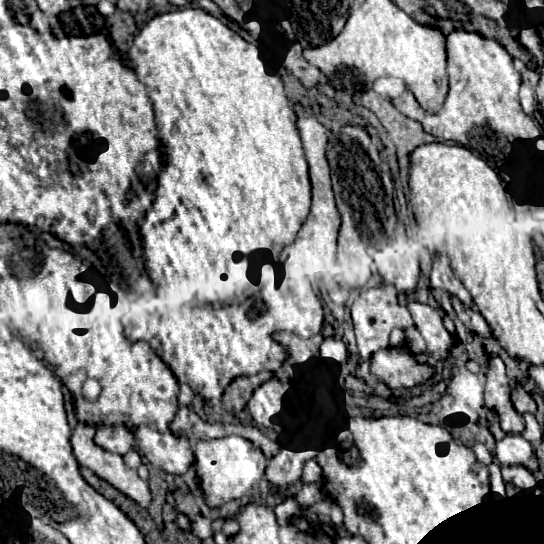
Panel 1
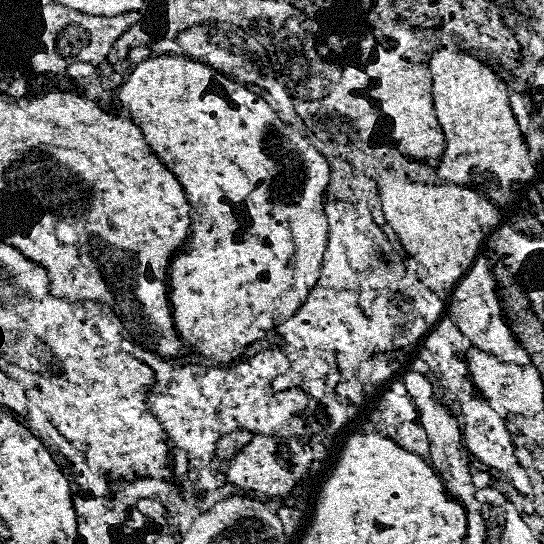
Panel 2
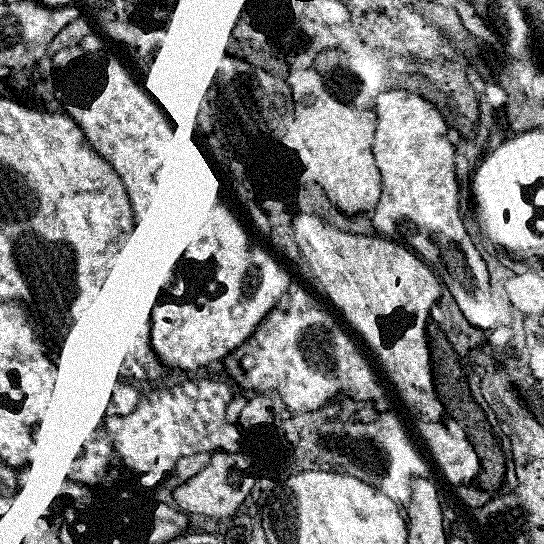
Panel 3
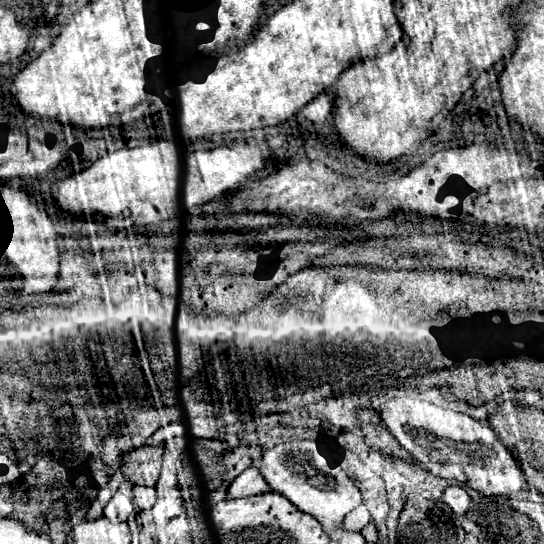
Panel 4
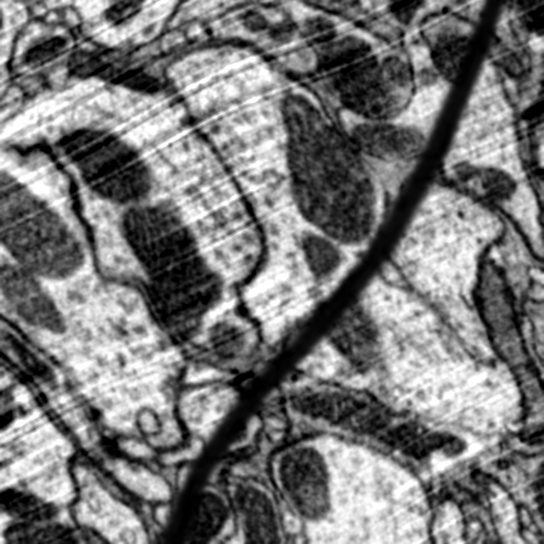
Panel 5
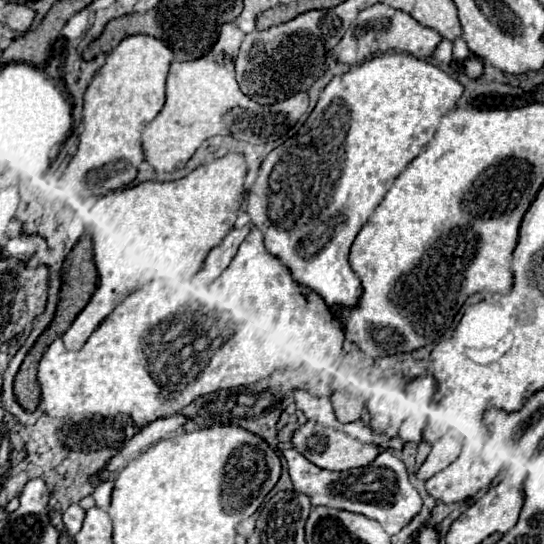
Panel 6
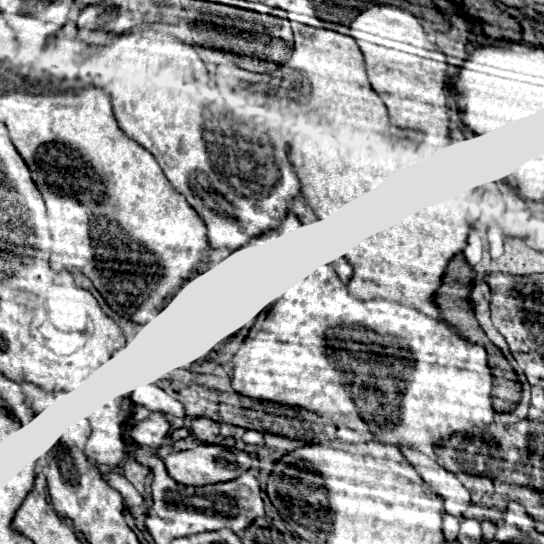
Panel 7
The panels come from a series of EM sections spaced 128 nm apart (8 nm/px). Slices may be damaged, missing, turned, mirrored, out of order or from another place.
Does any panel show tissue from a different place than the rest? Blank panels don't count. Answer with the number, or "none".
4

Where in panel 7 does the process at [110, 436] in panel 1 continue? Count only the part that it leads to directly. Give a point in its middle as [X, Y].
[177, 510]

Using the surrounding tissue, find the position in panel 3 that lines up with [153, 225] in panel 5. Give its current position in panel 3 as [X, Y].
[46, 243]

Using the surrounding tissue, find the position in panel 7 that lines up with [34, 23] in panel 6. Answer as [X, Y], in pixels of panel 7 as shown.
[503, 8]

